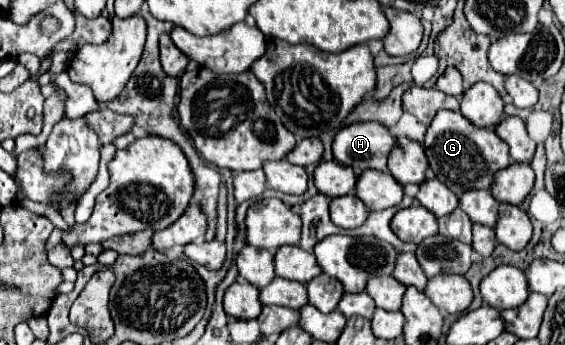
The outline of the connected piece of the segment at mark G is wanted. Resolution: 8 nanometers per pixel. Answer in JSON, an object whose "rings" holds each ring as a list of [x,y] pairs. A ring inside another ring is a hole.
{"rings":[[[439,110],[435,114],[431,126],[427,128],[423,146],[435,178],[447,184],[457,196],[467,190],[487,190],[495,172],[511,164],[509,146],[491,128],[477,128],[467,118],[463,118],[463,114],[453,110]]]}

